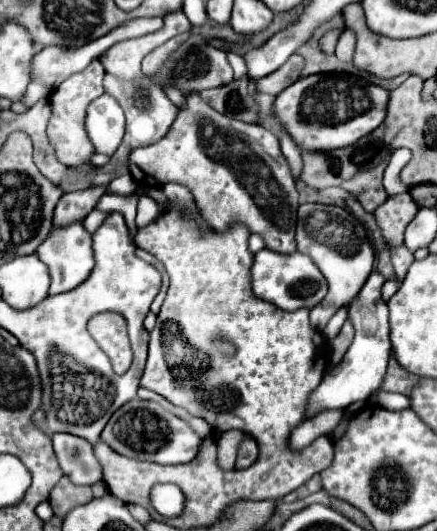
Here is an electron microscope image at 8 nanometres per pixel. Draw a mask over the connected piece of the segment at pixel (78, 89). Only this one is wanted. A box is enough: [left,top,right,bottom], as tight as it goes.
[48,59,104,167]

